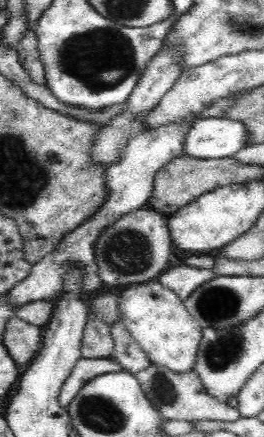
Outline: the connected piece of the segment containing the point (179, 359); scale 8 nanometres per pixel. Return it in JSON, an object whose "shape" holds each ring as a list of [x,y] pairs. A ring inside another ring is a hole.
{"shape":[[[156,280],[128,286],[121,292],[118,312],[121,313],[121,322],[146,352],[152,364],[169,367],[178,373],[193,371],[203,329],[189,315],[176,292]]]}

